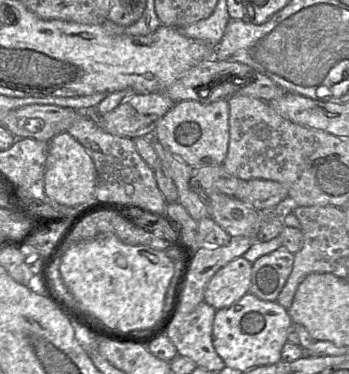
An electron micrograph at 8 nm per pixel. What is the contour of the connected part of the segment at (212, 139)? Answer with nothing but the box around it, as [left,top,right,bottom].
[152,99,230,167]

